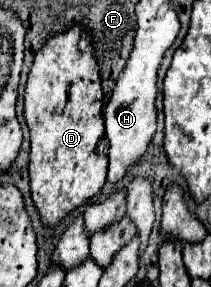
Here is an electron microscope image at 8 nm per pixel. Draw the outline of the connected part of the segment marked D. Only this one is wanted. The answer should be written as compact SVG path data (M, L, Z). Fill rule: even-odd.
M72 27L54 35L36 53L24 91L24 117L30 129L30 191L44 227L56 227L76 207L96 197L106 183L106 139L102 119L100 75L96 75L96 59L92 59L92 43L88 43L86 27Z

